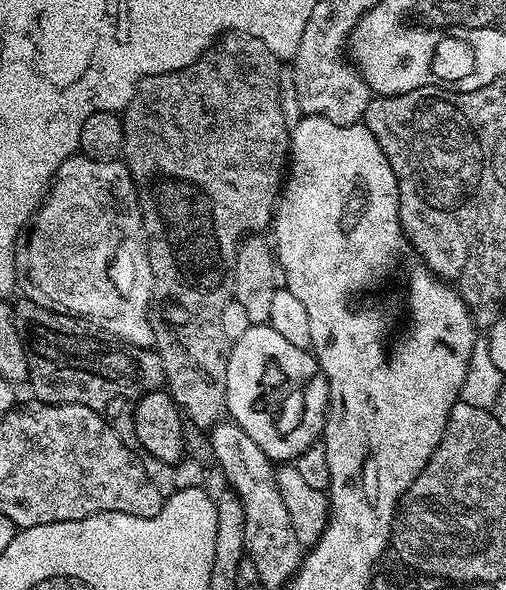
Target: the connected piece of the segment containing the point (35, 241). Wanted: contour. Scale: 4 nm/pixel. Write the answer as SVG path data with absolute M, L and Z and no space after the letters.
M84 154L67 158L53 177L43 203L24 227L27 234L17 247L17 273L28 296L41 300L41 304L57 304L62 312L98 324L137 348L154 347L150 320L151 262L145 245L139 193L124 162L93 160Z

